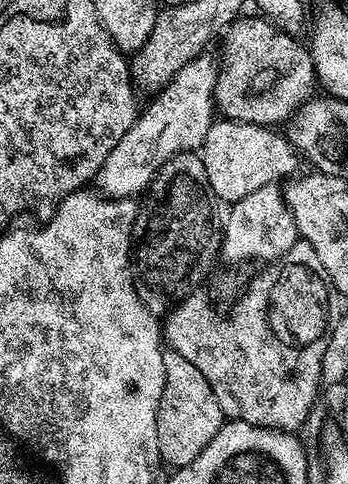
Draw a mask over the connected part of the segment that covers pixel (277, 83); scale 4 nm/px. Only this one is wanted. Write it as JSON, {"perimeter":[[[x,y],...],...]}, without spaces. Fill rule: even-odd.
{"perimeter":[[[241,16],[230,23],[228,29],[224,31],[225,43],[221,46],[221,54],[219,53],[213,101],[222,119],[273,128],[278,125],[276,122],[288,123],[289,119],[293,117],[293,113],[314,97],[319,83],[313,67],[313,56],[308,49],[302,43],[300,46],[294,35],[286,34],[268,18],[256,17]]]}

